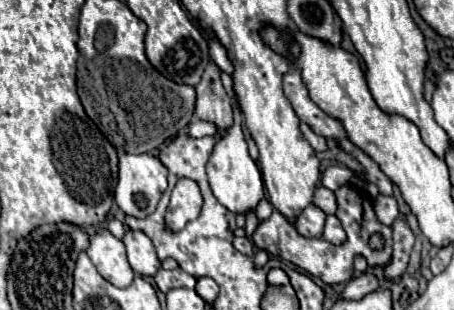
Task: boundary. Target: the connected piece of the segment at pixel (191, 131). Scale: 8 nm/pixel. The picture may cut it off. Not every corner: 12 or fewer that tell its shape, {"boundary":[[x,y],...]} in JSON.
{"boundary":[[192,119],[188,135],[192,139],[202,139],[216,135],[212,123]]}

